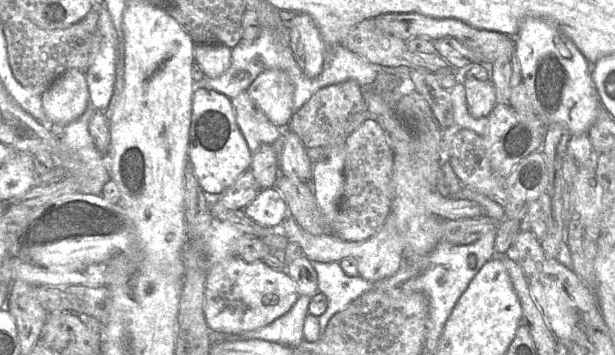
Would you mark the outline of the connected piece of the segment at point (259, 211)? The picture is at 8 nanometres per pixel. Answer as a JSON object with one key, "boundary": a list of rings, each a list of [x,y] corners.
{"boundary":[[[276,187],[260,190],[244,212],[253,221],[270,228],[279,228],[289,215],[286,201]]]}

